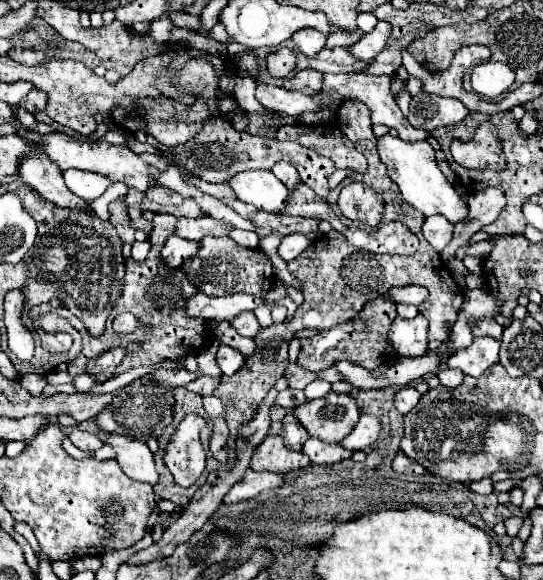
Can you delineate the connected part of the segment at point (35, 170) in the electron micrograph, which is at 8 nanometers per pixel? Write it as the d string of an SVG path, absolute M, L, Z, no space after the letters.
M38 148L22 159L22 166L18 172L24 183L32 186L42 198L52 202L54 206L68 208L68 210L80 210L80 212L88 210L88 208L80 208L82 200L66 188L58 166Z

